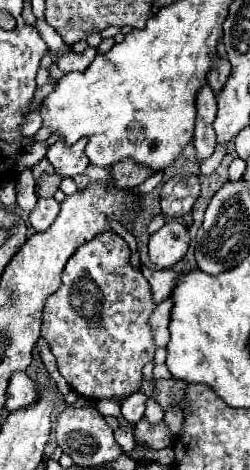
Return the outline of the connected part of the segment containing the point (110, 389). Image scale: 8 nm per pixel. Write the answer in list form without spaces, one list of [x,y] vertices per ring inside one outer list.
[[[114,230],[98,234],[72,254],[62,272],[62,286],[44,304],[42,338],[48,342],[60,374],[68,380],[74,392],[98,402],[112,396],[126,398],[140,388],[142,368],[154,358],[156,350],[148,324],[154,306],[156,302],[148,280],[140,274],[140,270],[130,266],[128,244]]]

